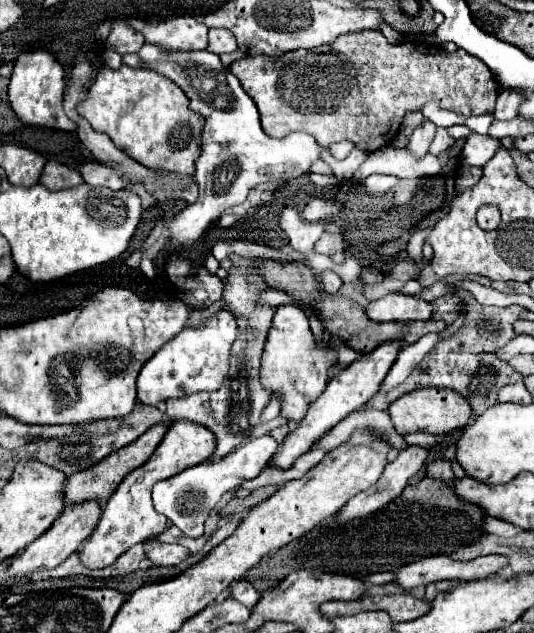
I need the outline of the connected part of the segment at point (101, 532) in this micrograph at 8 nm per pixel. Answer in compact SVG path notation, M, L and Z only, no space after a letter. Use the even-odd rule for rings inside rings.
M175 421L165 433L155 453L151 455L151 459L143 467L137 467L135 471L131 471L121 481L117 491L111 495L105 509L101 511L101 517L93 533L85 539L85 549L79 553L79 561L89 569L103 569L113 565L117 557L123 555L133 545L163 533L167 529L167 519L153 509L153 503L151 503L153 485L157 481L171 479L175 473L181 473L183 469L203 463L213 451L215 451L215 437L211 435L211 431L207 431L199 423Z

